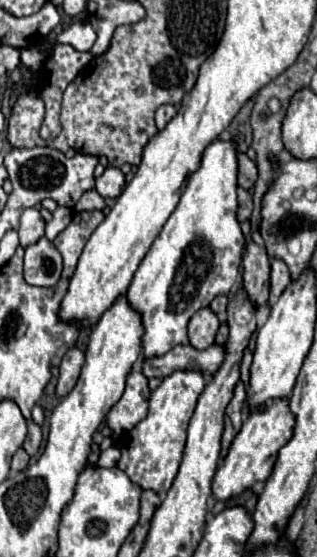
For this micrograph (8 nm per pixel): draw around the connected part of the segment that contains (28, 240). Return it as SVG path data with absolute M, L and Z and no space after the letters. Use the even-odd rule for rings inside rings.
M26 208L20 216L20 246L26 248L30 244L36 244L42 236L44 236L44 218L40 216L40 212L36 208Z

